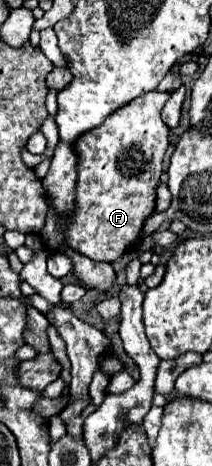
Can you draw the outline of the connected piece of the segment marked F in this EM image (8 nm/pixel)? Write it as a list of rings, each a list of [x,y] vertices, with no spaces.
[[[149,91],[141,97],[135,97],[129,101],[129,105],[123,105],[117,109],[117,113],[111,113],[109,119],[105,119],[97,129],[91,129],[85,133],[85,137],[77,137],[77,185],[75,185],[75,211],[69,215],[69,225],[63,229],[59,221],[65,217],[57,213],[51,205],[47,209],[45,225],[39,233],[39,239],[45,249],[49,251],[63,251],[63,245],[93,259],[93,261],[115,261],[123,253],[131,251],[135,243],[139,241],[139,231],[145,223],[145,219],[155,211],[155,195],[157,187],[161,183],[161,163],[165,149],[169,145],[169,127],[161,121],[161,109],[165,101],[169,99],[171,91]]]

